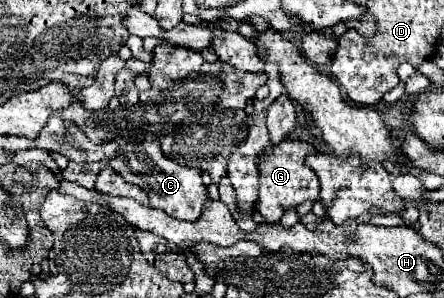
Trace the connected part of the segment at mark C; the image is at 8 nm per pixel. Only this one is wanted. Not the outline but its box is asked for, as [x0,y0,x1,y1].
[64,121,208,221]

